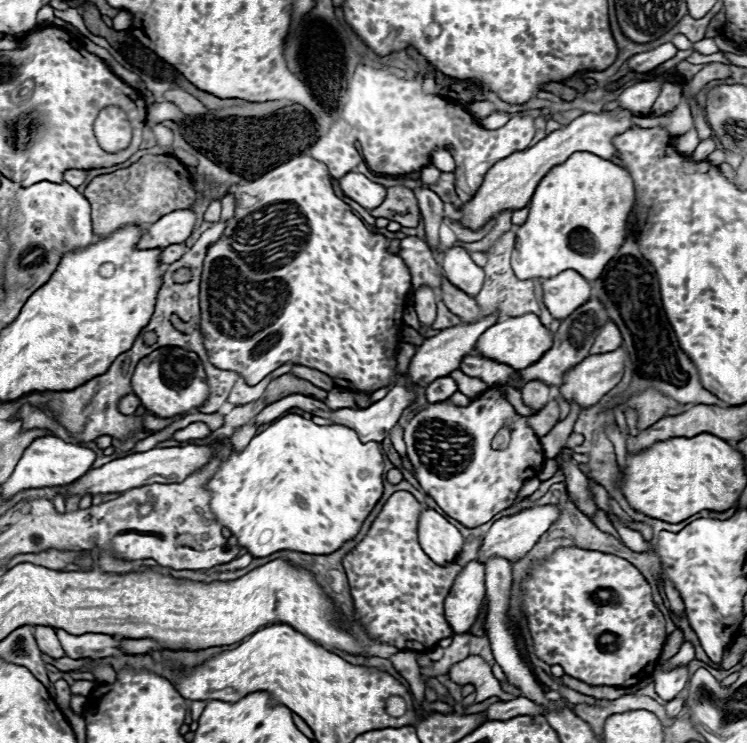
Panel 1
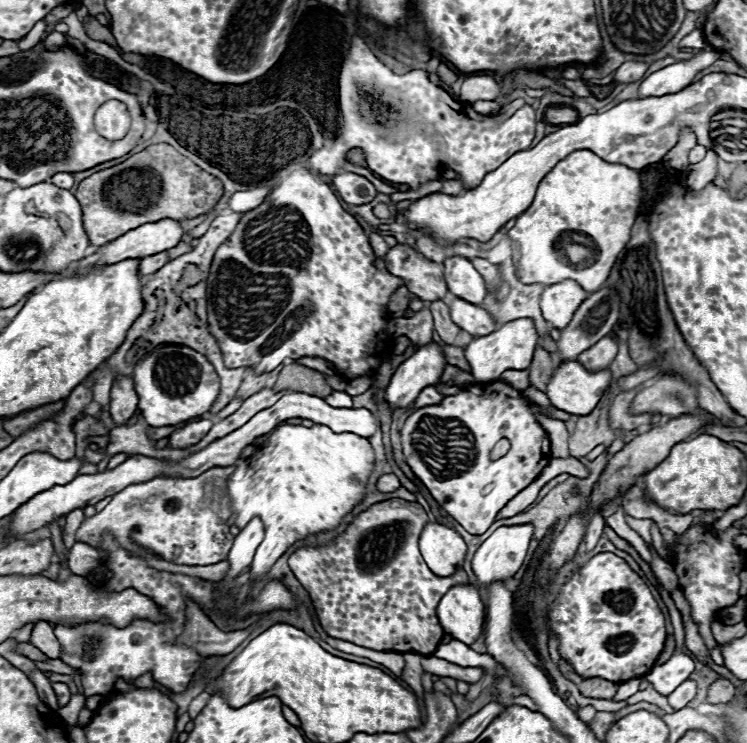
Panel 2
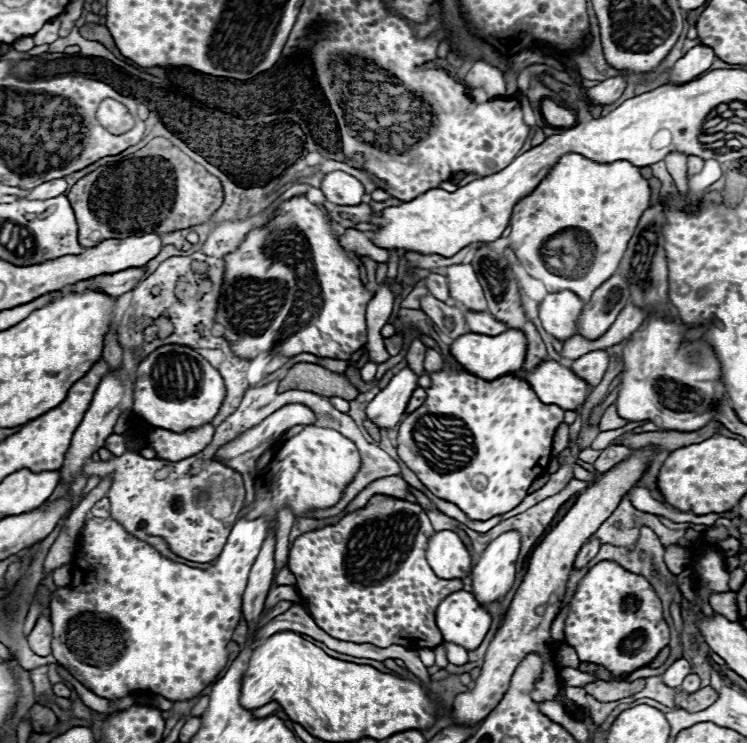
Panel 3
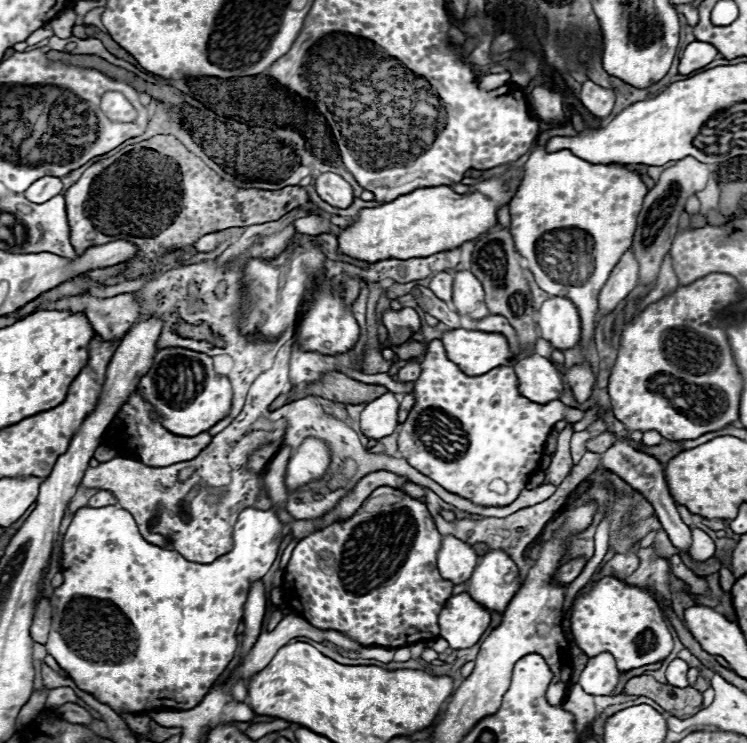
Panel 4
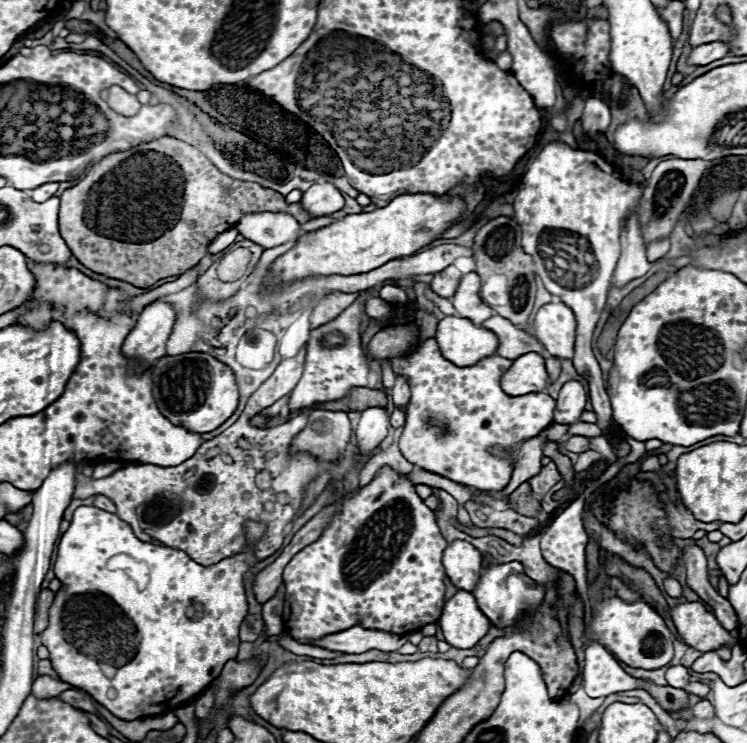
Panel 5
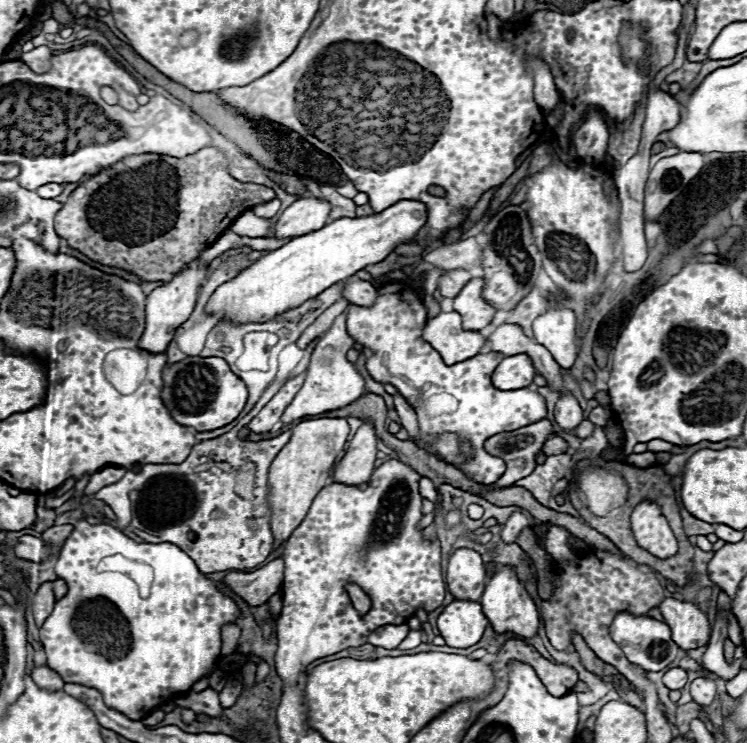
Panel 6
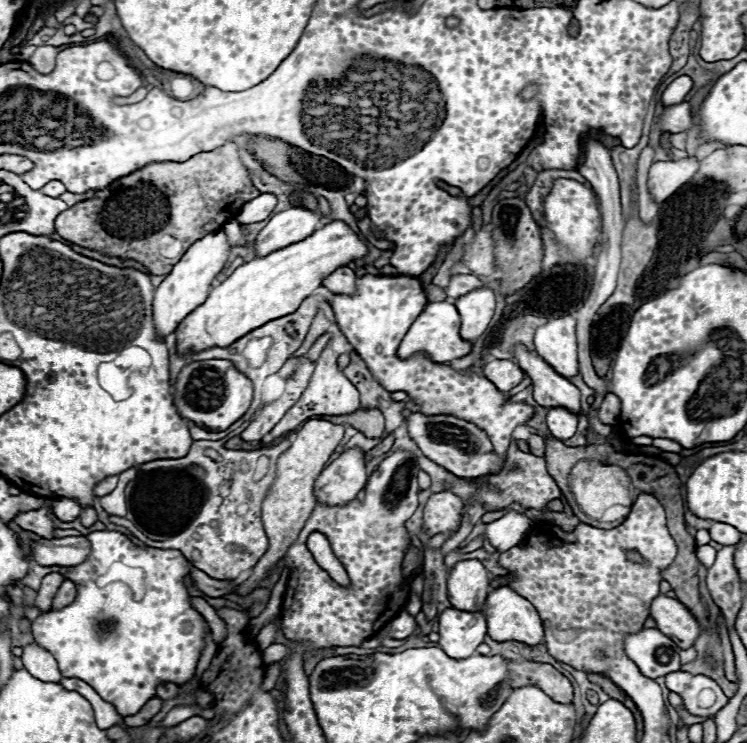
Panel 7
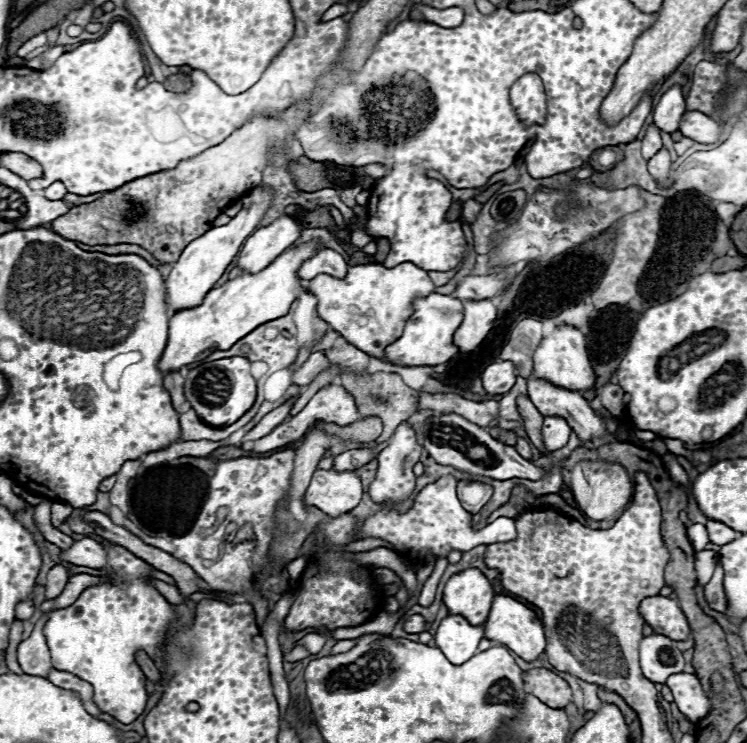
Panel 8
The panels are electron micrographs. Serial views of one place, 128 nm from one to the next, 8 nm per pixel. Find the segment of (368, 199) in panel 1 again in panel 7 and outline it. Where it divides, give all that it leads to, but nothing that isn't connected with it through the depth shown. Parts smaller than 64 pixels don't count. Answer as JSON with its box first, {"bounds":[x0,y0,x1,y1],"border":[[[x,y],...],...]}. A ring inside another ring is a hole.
{"bounds":[254,206,322,256],"border":[[[292,206],[288,210],[274,214],[268,226],[254,240],[256,254],[264,256],[270,254],[272,250],[290,246],[292,242],[300,242],[300,238],[308,238],[308,234],[316,230],[320,218],[322,218],[320,212],[312,212],[300,206]]]}

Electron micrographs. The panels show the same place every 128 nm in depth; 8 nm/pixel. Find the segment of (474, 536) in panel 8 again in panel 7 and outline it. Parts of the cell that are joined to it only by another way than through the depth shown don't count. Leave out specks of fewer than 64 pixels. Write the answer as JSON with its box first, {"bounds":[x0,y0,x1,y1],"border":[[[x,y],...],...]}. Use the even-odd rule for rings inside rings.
{"bounds":[424,492,534,552],"border":[[[452,492],[432,494],[424,508],[424,532],[434,536],[458,528],[458,518],[462,510],[462,500]],[[508,510],[500,520],[494,520],[486,526],[484,536],[500,552],[518,546],[524,536],[534,528],[534,522],[516,510]]]}

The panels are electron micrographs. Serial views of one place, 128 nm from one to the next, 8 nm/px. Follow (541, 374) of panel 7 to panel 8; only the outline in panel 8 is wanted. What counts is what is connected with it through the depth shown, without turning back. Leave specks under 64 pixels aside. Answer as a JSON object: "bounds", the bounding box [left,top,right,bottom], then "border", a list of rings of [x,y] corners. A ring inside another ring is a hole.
{"bounds":[528,376,606,440],"border":[[[528,376],[528,396],[544,416],[560,416],[582,438],[592,440],[606,434],[602,418],[588,406],[580,392],[560,388],[544,378]]]}

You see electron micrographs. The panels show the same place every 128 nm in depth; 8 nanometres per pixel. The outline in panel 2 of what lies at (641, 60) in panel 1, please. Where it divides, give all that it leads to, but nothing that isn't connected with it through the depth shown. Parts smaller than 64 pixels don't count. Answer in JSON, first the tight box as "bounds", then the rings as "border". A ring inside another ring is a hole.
{"bounds":[614,29,707,84],"border":[[[700,29],[692,31],[692,34],[688,34],[684,40],[680,40],[678,48],[694,48],[694,49],[704,49],[707,45],[704,33]],[[630,60],[630,62],[624,62],[616,74],[614,74],[614,82],[616,84],[628,84],[628,82],[634,82],[634,80],[640,80],[644,76],[644,72],[648,70],[648,62],[636,62],[636,60]]]}

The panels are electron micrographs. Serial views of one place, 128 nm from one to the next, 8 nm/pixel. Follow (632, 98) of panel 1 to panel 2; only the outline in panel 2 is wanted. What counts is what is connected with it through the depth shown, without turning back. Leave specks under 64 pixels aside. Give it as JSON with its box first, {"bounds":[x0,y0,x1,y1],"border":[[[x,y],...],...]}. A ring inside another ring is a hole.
{"bounds":[638,52,720,98],"border":[[[698,52],[692,60],[680,60],[676,64],[670,64],[654,74],[650,74],[638,88],[638,98],[648,96],[660,96],[660,94],[672,94],[672,90],[684,90],[684,86],[692,84],[692,78],[708,68],[712,62],[720,59],[719,52]]]}

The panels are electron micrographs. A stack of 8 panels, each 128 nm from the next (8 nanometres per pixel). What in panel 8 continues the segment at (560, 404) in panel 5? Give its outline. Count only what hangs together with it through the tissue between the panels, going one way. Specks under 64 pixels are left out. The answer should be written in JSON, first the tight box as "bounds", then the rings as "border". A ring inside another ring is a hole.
{"bounds":[542,416,572,452],"border":[[[556,416],[544,418],[542,436],[544,436],[546,450],[552,452],[552,450],[558,450],[558,448],[566,446],[570,434],[572,434],[572,428],[568,426],[568,422],[564,422],[564,418],[556,418]]]}

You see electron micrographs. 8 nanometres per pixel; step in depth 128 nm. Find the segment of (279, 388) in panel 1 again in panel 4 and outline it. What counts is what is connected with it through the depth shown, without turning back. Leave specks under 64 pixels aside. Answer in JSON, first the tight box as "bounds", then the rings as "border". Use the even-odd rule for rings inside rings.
{"bounds":[270,372,386,408],"border":[[[332,372],[324,374],[320,382],[312,382],[312,386],[302,386],[300,390],[290,390],[288,394],[280,394],[270,408],[280,408],[282,404],[304,398],[304,396],[322,396],[334,402],[344,402],[344,404],[362,404],[362,402],[372,402],[380,394],[386,394],[384,386],[372,386],[372,384],[362,384],[358,380],[348,378],[342,372]]]}

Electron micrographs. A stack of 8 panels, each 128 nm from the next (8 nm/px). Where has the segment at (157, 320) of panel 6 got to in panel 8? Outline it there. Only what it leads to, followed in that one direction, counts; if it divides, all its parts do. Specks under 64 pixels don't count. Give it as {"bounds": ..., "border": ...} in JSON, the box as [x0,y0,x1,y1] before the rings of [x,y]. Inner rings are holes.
{"bounds":[164,186,272,314],"border":[[[262,186],[252,188],[246,196],[242,196],[244,208],[232,218],[230,224],[226,226],[214,226],[194,242],[190,242],[178,262],[174,264],[172,272],[164,280],[166,284],[166,304],[168,304],[168,314],[174,314],[176,310],[188,310],[192,306],[200,306],[204,300],[204,294],[212,290],[212,286],[218,282],[218,278],[224,274],[224,270],[230,266],[234,256],[240,252],[240,246],[246,242],[246,238],[254,232],[256,224],[262,220],[264,212],[268,210],[272,200],[272,194],[264,190]]]}

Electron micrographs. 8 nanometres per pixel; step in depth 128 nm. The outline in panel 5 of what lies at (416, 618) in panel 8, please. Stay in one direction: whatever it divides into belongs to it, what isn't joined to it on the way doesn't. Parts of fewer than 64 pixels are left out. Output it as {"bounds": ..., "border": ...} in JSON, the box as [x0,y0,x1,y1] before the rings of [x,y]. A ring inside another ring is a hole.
{"bounds":[312,626,408,654],"border":[[[352,626],[340,634],[326,634],[324,638],[316,638],[312,642],[316,642],[316,646],[322,646],[334,652],[346,652],[346,654],[360,654],[372,648],[382,652],[396,652],[400,646],[408,642],[408,636]]]}

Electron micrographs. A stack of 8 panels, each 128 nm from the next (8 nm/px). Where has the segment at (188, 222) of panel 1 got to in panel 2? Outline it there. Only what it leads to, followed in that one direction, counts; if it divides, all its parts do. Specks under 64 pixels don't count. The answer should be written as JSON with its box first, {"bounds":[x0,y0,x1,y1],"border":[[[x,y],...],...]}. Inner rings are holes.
{"bounds":[70,220,184,274],"border":[[[160,220],[138,226],[120,238],[100,246],[100,250],[88,258],[78,260],[70,274],[84,274],[94,264],[116,264],[126,258],[146,258],[164,250],[174,248],[184,236],[182,224],[178,220]]]}

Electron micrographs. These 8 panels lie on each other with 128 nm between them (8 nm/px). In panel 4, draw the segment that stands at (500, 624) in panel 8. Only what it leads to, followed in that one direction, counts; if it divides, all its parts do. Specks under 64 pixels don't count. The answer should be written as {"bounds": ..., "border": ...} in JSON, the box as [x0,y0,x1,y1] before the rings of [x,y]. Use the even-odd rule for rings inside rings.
{"bounds":[468,552,586,612],"border":[[[488,552],[482,562],[474,568],[472,578],[468,580],[468,594],[476,598],[476,602],[480,602],[484,608],[504,612],[522,584],[519,576],[510,580],[509,571],[518,574],[517,566],[508,556],[508,552]],[[574,558],[574,560],[570,560],[570,562],[566,562],[564,566],[560,566],[560,570],[558,570],[558,574],[556,574],[556,580],[562,584],[570,584],[580,572],[582,572],[582,568],[586,566],[586,560],[584,558]]]}

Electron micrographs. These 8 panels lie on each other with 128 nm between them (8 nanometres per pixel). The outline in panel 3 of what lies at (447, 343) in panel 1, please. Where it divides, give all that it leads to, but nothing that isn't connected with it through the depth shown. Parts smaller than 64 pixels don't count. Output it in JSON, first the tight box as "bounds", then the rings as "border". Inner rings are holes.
{"bounds":[368,366,418,428],"border":[[[408,366],[402,368],[390,384],[376,394],[376,398],[368,404],[368,418],[380,428],[392,428],[402,420],[404,406],[408,406],[408,398],[412,390],[418,388],[418,374],[414,374]]]}

